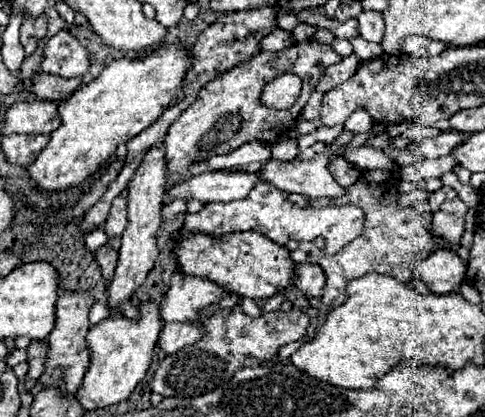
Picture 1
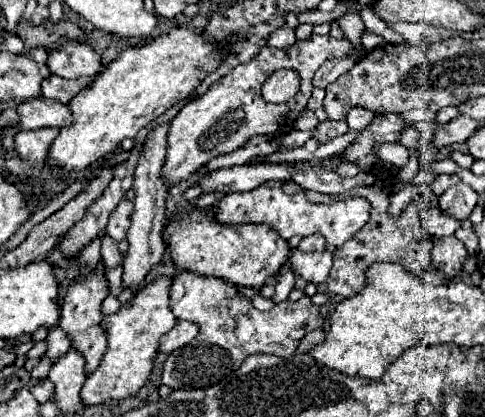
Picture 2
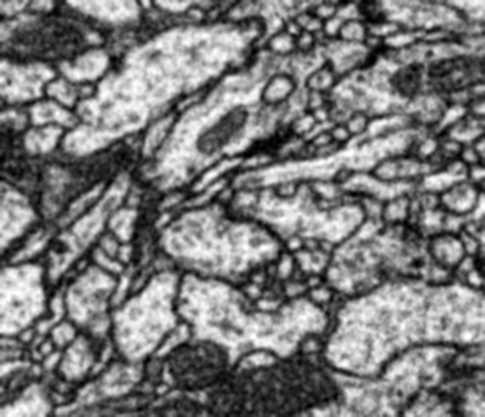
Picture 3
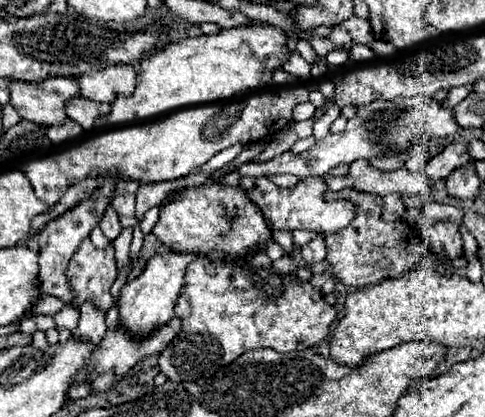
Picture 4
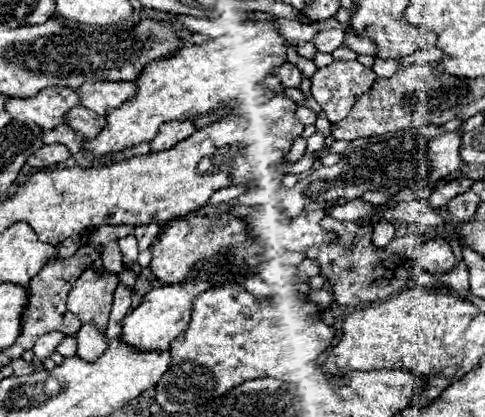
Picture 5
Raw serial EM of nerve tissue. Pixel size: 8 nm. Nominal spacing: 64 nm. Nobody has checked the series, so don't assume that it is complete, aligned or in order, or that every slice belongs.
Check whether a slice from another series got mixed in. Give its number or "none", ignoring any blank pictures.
none

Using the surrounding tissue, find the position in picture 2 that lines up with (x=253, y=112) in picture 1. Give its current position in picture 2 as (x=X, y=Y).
(x=256, y=104)

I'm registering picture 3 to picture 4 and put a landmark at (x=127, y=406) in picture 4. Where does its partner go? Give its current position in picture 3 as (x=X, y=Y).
(x=127, y=414)

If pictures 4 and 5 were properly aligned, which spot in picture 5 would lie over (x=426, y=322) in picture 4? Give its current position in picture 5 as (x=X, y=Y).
(x=419, y=344)

